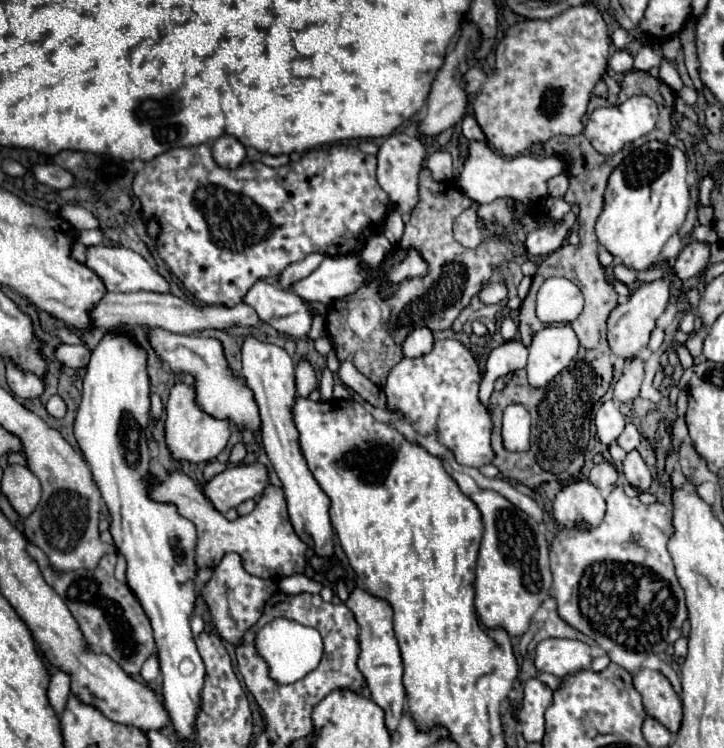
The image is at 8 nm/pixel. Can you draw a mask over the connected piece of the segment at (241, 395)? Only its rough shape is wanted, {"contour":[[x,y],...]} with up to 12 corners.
{"contour":[[149,328],[195,402],[217,420],[261,432],[259,408],[219,340]]}

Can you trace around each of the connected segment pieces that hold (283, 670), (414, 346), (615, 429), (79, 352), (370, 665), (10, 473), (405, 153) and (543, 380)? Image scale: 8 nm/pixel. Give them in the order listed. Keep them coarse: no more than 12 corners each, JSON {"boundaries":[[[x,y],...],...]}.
{"boundaries":[[[275,618],[255,632],[255,650],[275,682],[317,668],[321,634]],[[417,328],[407,336],[403,354],[419,358],[431,352],[433,332]],[[607,400],[595,416],[597,436],[613,444],[625,428],[615,400]],[[63,344],[57,358],[71,368],[85,368],[91,352]],[[355,588],[359,670],[395,732],[405,704],[391,606]],[[19,464],[3,470],[1,492],[19,524],[41,500],[37,476]],[[391,134],[377,152],[377,182],[397,212],[419,202],[425,146]],[[569,324],[533,336],[527,380],[547,386],[577,354]]]}

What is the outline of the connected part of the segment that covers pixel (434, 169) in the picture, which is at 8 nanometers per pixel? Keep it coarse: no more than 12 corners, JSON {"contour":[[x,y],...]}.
{"contour":[[445,150],[427,160],[433,180],[453,178],[453,158]]}

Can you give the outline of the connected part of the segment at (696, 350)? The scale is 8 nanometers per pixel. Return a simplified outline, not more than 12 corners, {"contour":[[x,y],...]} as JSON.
{"contour":[[706,330],[698,333],[685,343],[693,358],[702,355]]}

